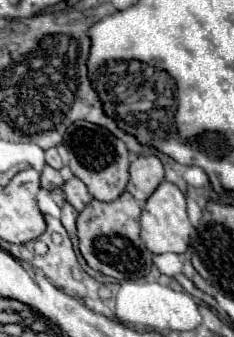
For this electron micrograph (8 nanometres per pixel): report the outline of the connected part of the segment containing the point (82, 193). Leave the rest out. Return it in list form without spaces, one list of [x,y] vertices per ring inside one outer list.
[[[70,178],[64,184],[64,192],[66,192],[66,200],[80,212],[84,210],[84,206],[92,200],[88,188],[84,186],[84,182],[80,182],[80,178]]]

